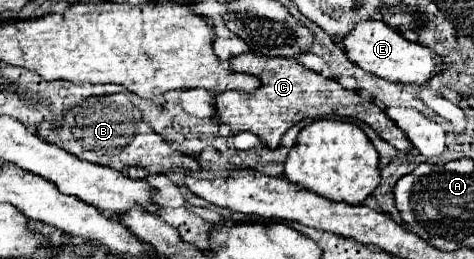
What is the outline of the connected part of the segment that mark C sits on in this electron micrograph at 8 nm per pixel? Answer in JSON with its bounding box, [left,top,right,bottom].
[214,53,412,153]

